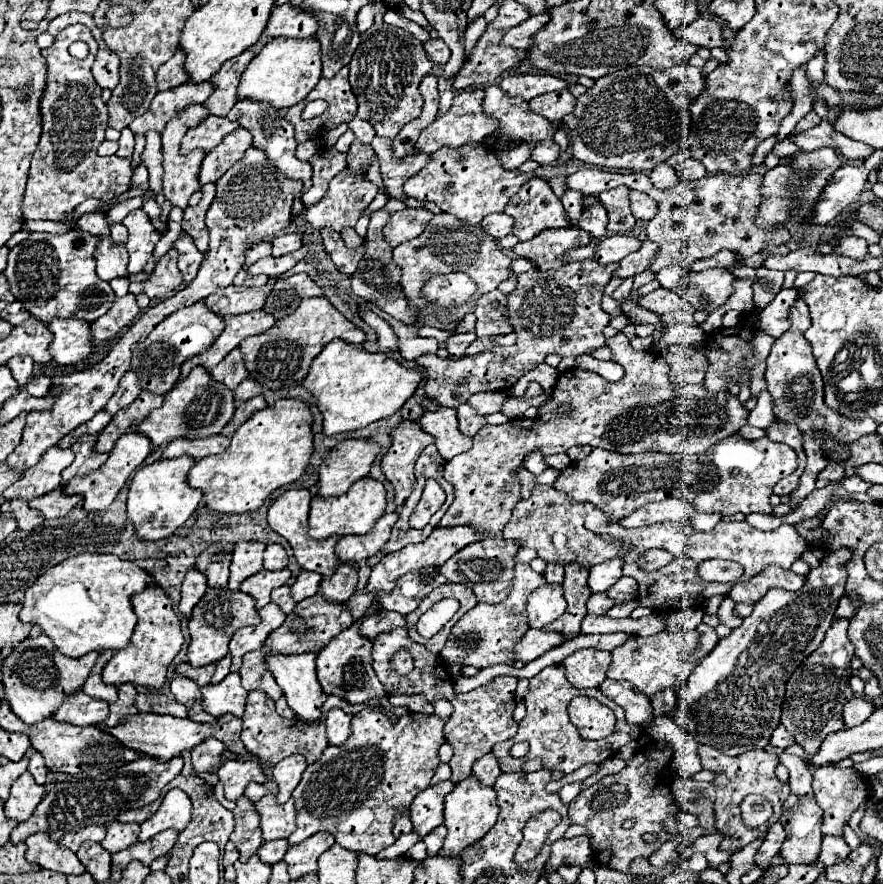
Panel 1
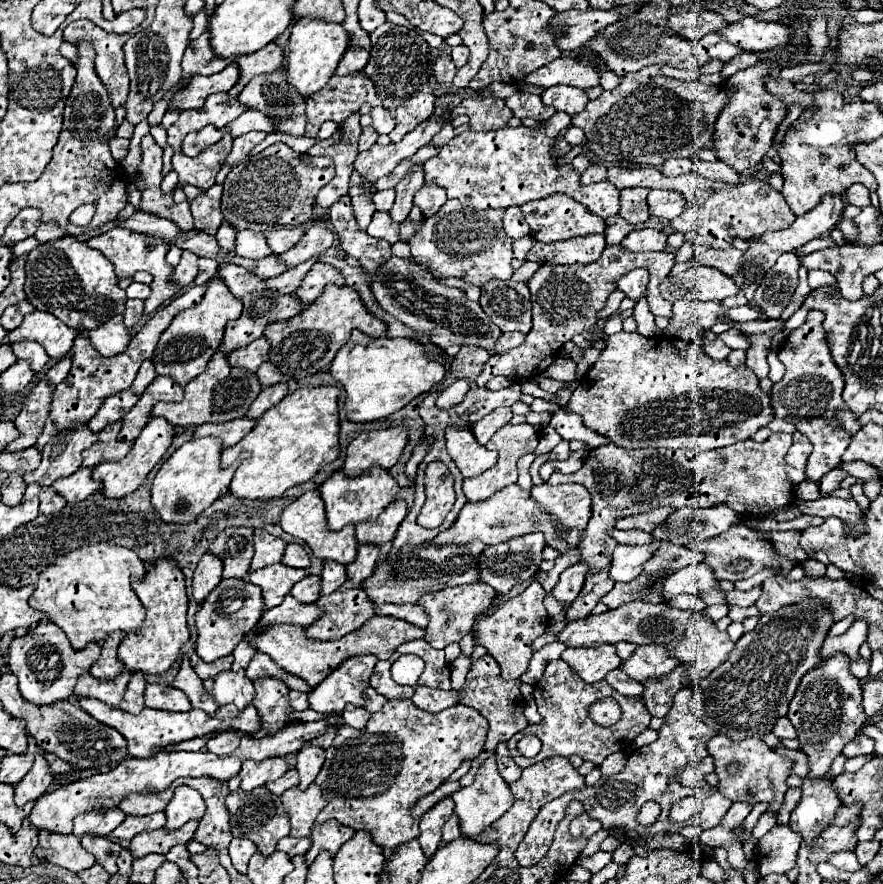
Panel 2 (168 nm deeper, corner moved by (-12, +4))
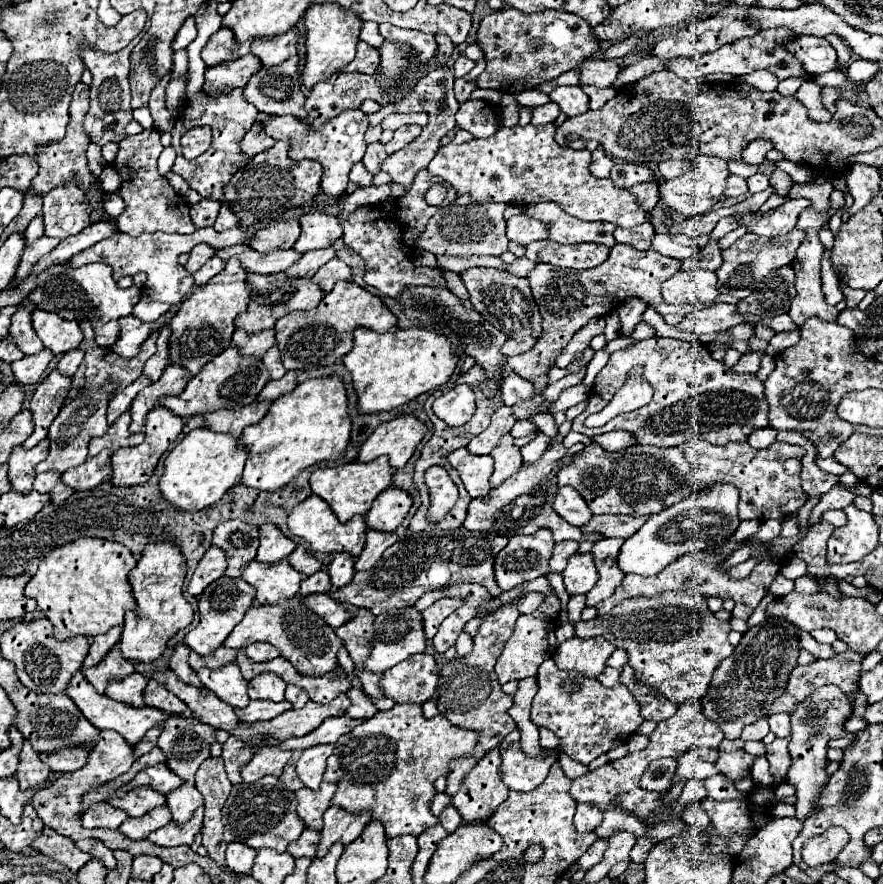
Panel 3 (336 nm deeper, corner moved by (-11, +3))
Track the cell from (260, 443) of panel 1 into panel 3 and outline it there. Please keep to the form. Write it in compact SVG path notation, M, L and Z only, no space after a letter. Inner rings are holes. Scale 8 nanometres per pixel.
M340 377L308 379L284 397L278 397L262 421L244 429L240 443L250 449L242 483L262 491L276 491L300 475L306 467L340 459L350 441L352 421L348 417L348 395Z

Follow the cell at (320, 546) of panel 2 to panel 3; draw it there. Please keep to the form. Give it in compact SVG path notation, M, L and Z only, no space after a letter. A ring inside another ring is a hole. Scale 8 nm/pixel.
M310 495L306 501L298 503L290 517L288 517L288 527L294 535L306 539L312 547L312 551L320 551L320 553L350 553L352 557L358 557L364 549L366 543L366 525L364 525L364 517L352 517L346 523L340 523L338 517L332 513L330 505L320 499L318 495Z

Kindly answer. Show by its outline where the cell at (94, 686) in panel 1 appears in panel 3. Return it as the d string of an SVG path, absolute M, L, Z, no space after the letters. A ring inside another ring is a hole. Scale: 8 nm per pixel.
M112 627L108 629L104 635L96 635L90 643L90 651L84 659L84 667L92 667L96 663L100 663L104 659L104 655L112 649L112 645L116 645L116 641L120 639L120 633L122 633L122 627Z

